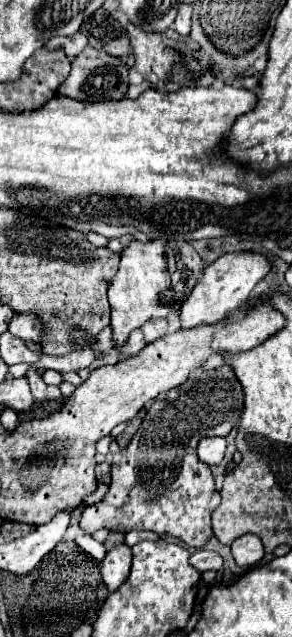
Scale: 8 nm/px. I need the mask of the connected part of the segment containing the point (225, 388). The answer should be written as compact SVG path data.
M221 367L213 371L201 371L191 375L183 385L159 395L153 405L149 405L147 415L133 435L131 443L123 449L119 465L111 467L111 489L103 501L87 505L81 511L79 527L85 533L95 533L99 529L109 531L155 531L159 535L171 535L181 539L185 545L201 549L213 535L211 513L221 503L221 495L215 489L215 477L209 465L201 463L195 455L195 447L205 435L227 435L235 423L239 423L243 411L243 389L235 379L231 367Z

